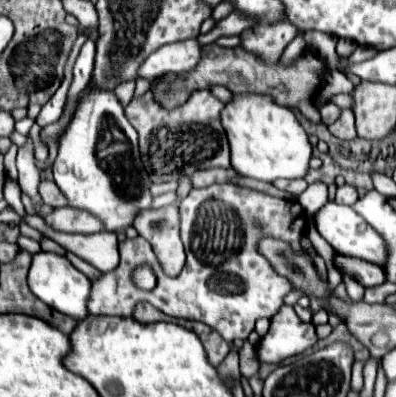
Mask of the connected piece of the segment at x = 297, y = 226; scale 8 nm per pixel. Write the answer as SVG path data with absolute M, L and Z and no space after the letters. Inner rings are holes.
M212 184L206 188L194 188L180 204L180 232L182 232L182 242L184 242L184 250L186 250L186 264L184 264L184 270L180 272L180 276L170 278L160 270L156 256L148 256L148 252L146 252L146 246L148 246L146 240L142 240L140 236L136 236L134 240L126 238L118 244L118 250L120 250L118 268L114 268L110 272L102 272L96 280L92 280L90 298L88 298L88 314L132 316L132 310L138 302L150 302L152 306L156 306L160 312L164 312L168 316L204 322L206 326L214 328L226 342L232 342L234 338L244 340L254 330L254 322L258 318L272 318L278 312L278 308L284 304L284 296L292 288L292 284L286 278L280 278L268 266L268 260L258 254L256 242L262 236L272 234L274 238L284 238L288 242L294 242L296 250L302 252L300 236L304 234L304 226L306 226L304 210L296 200L274 198L264 192L256 192L252 188L242 188L236 184ZM258 222L264 224L264 230L260 230L256 226ZM144 264L148 264L156 276L156 288L148 290L148 292L136 288L136 284L132 282L132 272Z

